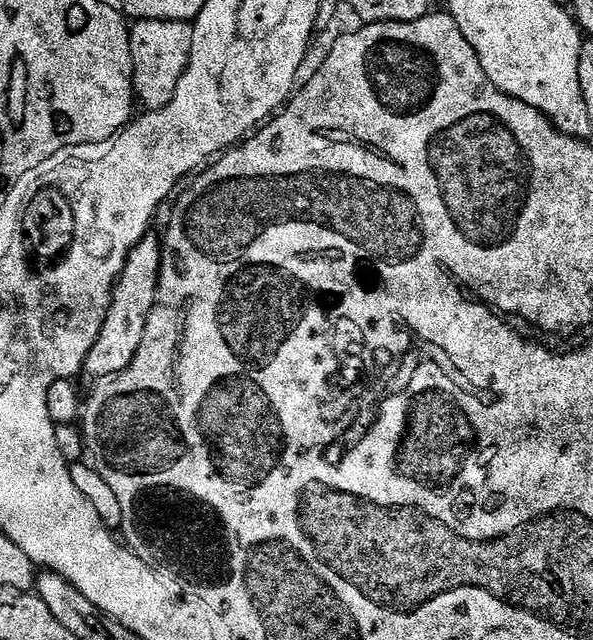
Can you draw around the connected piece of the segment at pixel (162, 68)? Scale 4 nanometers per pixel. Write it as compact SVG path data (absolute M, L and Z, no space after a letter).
M141 20L131 25L132 82L135 95L148 110L165 108L178 90L178 82L192 53L192 24L182 20Z

